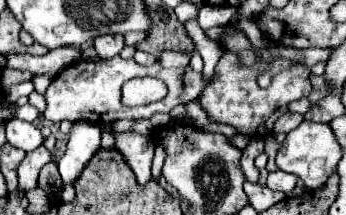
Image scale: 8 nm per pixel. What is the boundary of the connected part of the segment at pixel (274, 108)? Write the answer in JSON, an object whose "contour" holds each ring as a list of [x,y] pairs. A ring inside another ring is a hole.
{"contour":[[[224,52],[220,60],[222,62],[218,62],[216,66],[218,76],[212,80],[212,84],[208,84],[208,88],[196,100],[212,122],[234,126],[238,132],[246,136],[262,138],[264,134],[268,134],[274,122],[288,110],[286,104],[290,100],[308,96],[312,90],[310,68],[300,66],[300,64],[294,64],[290,70],[284,70],[278,76],[274,76],[268,88],[260,88],[256,82],[256,76],[262,70],[262,64],[254,64],[252,68],[242,68],[238,66],[238,58],[232,52]]]}

